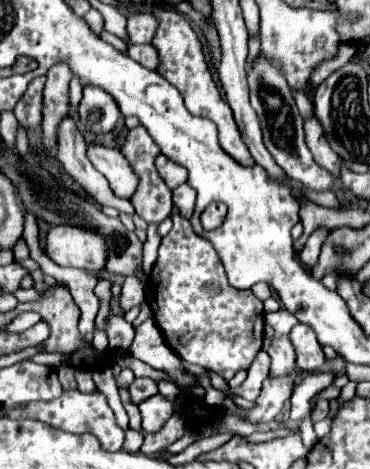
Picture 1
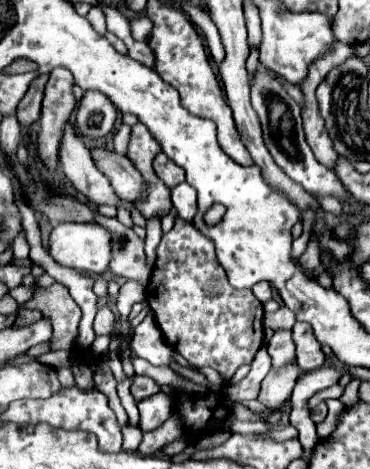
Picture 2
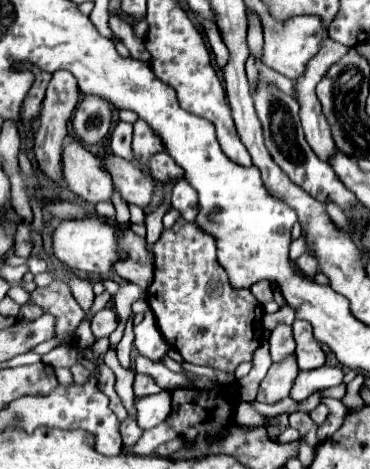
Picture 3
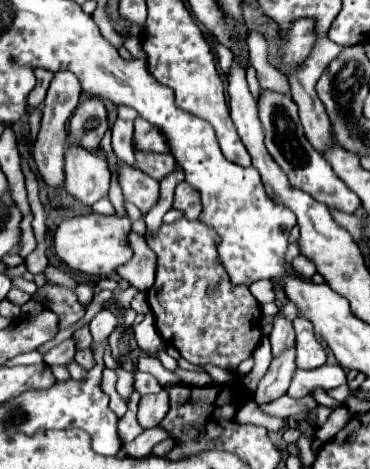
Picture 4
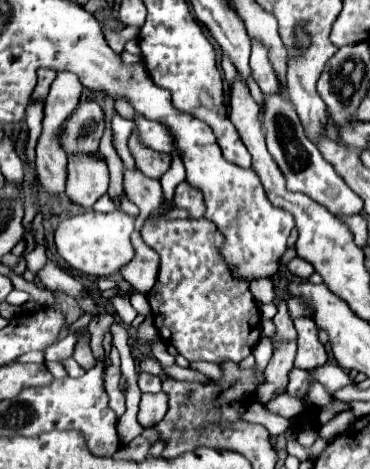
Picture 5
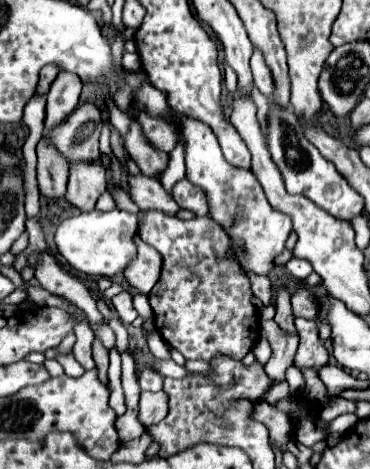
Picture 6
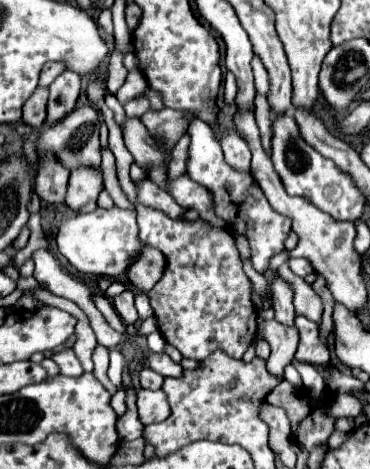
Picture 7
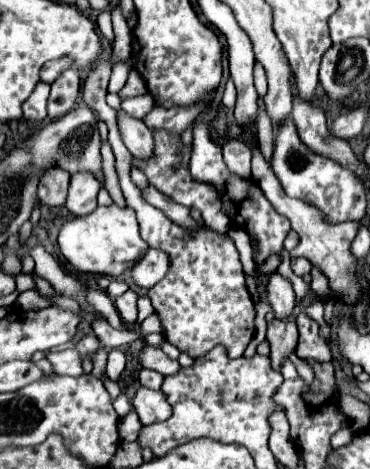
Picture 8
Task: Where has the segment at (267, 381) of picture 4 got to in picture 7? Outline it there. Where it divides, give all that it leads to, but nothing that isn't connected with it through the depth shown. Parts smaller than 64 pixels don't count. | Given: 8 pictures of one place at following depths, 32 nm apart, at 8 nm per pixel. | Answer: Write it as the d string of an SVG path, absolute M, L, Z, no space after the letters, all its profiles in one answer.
M276 320L264 324L264 340L268 340L272 354L268 358L268 370L282 376L284 366L292 362L298 348L298 330L294 326L284 326Z

